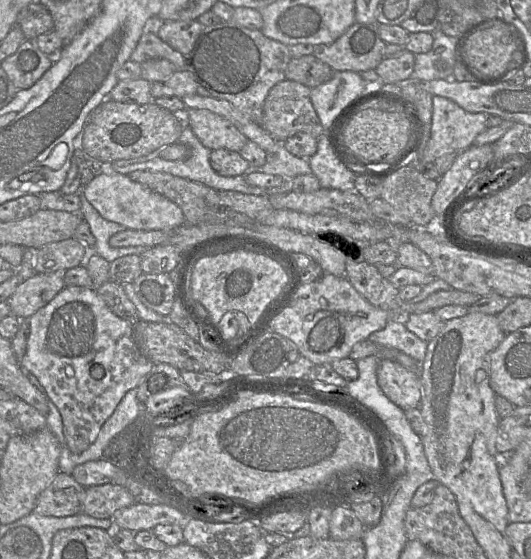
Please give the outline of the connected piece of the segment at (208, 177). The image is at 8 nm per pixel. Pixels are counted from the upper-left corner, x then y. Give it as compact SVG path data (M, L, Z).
M185 127L182 129L181 135L178 139L178 142L181 144L184 144L188 146L190 149L190 156L183 160L166 160L162 157L156 157L152 160L146 161L146 162L136 162L131 163L125 166L119 166L115 162L109 163L111 168L114 168L117 170L118 173L121 174L129 174L134 171L138 170L150 170L150 171L158 171L158 172L166 172L170 173L175 176L183 177L185 179L189 179L195 182L202 183L208 187L211 187L212 189L217 190L228 190L228 191L237 191L245 194L254 194L254 195L260 195L264 194L264 189L260 189L256 186L250 185L245 175L238 175L238 176L222 176L218 174L210 164L210 153L211 150L207 147L205 147L199 139L195 136L192 129L189 127Z

